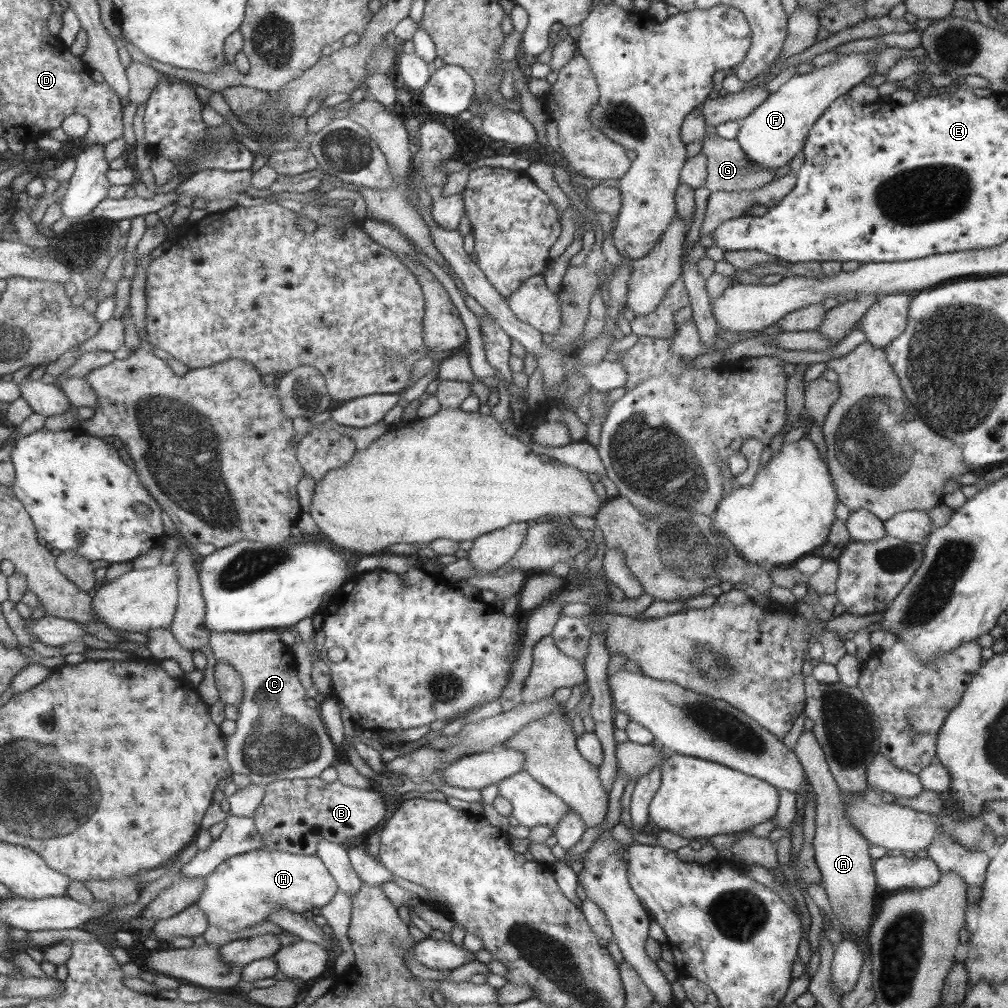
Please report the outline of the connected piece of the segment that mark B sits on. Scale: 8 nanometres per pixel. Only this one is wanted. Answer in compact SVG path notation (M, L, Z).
M319 777L304 779L279 779L265 785L265 796L257 806L253 816L255 828L263 839L263 850L278 850L291 854L313 855L317 841L327 840L345 844L346 840L362 836L369 828L384 822L387 802L378 790L353 788L341 781L325 782Z

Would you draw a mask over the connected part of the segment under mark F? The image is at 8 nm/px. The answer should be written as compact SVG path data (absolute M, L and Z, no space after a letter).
M880 51L841 54L823 68L811 67L809 72L795 73L777 91L769 93L738 126L735 140L743 154L759 168L781 168L802 150L811 125L840 94L862 82L871 74L872 58Z

